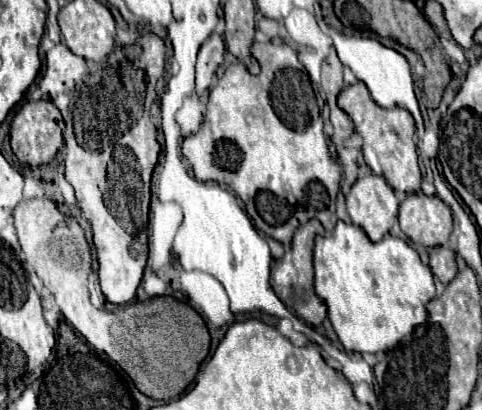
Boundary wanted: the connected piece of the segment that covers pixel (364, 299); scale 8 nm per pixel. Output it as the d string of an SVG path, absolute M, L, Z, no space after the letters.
M337 220L337 226L327 236L317 236L313 246L315 264L315 294L327 306L327 318L337 332L347 352L385 352L412 335L419 324L427 320L425 304L435 296L435 282L431 268L419 260L415 248L405 240L383 236L379 242L371 242L363 228Z

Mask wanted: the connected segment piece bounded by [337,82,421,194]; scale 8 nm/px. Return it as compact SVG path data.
M357 82L353 86L347 86L337 100L339 108L343 108L359 134L363 136L363 154L365 162L375 174L381 174L387 178L387 182L401 192L417 192L421 184L421 172L417 166L417 152L415 152L415 122L413 116L405 108L379 108L363 82Z

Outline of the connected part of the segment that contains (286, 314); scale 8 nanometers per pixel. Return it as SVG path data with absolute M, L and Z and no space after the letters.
M215 182L191 184L179 192L179 206L183 208L183 222L173 240L173 254L185 270L201 270L215 276L231 300L231 312L263 310L277 318L291 318L309 338L311 330L295 318L277 298L269 284L271 252L267 240L255 230L245 210L241 210L231 192L221 190Z

